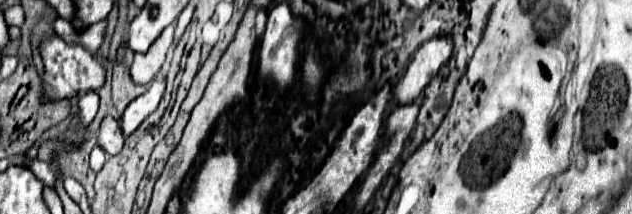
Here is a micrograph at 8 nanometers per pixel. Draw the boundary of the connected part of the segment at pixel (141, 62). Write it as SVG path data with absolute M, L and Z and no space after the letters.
M170 24L152 44L152 48L148 48L148 52L144 54L134 54L134 62L130 66L130 76L132 80L136 80L136 84L150 84L152 78L158 74L158 70L164 64L166 52L172 44L172 34L174 34L174 24Z

